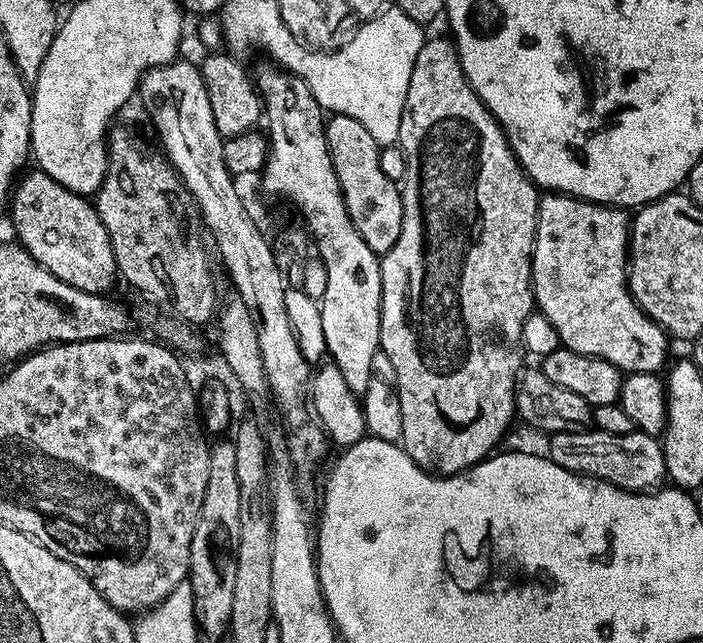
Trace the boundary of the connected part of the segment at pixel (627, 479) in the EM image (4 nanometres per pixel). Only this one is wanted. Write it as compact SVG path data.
M595 430L554 432L547 437L548 459L566 470L582 476L593 476L611 484L619 484L628 492L650 492L659 489L668 475L664 461L664 445L657 437L639 430L630 434L606 434Z

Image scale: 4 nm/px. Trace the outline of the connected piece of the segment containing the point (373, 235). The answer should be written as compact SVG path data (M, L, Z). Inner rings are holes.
M349 116L327 117L324 126L324 137L330 154L330 162L334 166L334 174L338 174L340 189L344 195L344 205L350 214L350 222L354 222L354 230L374 250L377 256L383 258L398 242L398 234L402 234L402 198L400 184L386 178L380 161L381 145L370 138L370 130Z

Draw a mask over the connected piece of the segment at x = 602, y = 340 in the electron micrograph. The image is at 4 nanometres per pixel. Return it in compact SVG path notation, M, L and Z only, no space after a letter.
M545 191L538 202L536 241L532 247L532 299L538 311L550 320L563 347L578 354L602 358L621 373L661 371L667 365L670 337L654 323L628 289L628 242L630 216L625 209L609 208L579 200L564 192Z

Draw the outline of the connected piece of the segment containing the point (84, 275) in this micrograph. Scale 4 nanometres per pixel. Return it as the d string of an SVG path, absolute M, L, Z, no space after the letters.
M39 170L25 171L19 177L10 197L10 217L16 227L15 239L19 247L38 261L38 263L54 278L66 282L83 292L108 294L112 283L118 280L114 246L110 246L110 234L106 234L106 226L102 226L102 218L96 213L96 205L87 196L80 196L66 186L54 182L45 172Z

